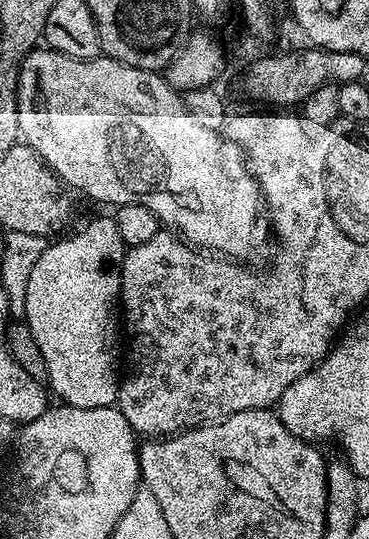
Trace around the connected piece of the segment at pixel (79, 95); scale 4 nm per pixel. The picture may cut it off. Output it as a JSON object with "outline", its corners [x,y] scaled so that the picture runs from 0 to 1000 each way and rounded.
{"outline":[[[98,89],[65,108],[62,121],[51,126],[46,200],[51,202],[46,223],[54,258],[95,276],[117,291],[117,302],[160,328],[163,338],[179,341],[195,354],[217,353],[220,358],[238,360],[257,375],[293,375],[301,386],[320,386],[339,378],[382,378],[404,386],[404,393],[423,397],[444,421],[480,430],[499,449],[542,466],[580,468],[585,473],[612,475],[626,482],[680,482],[669,479],[686,477],[721,453],[724,442],[729,449],[729,406],[718,395],[713,360],[702,354],[702,341],[683,327],[667,299],[645,284],[615,288],[618,265],[612,262],[604,265],[593,258],[596,243],[550,236],[507,204],[488,169],[469,167],[439,135],[385,130],[287,104],[190,108],[136,89]]]}

